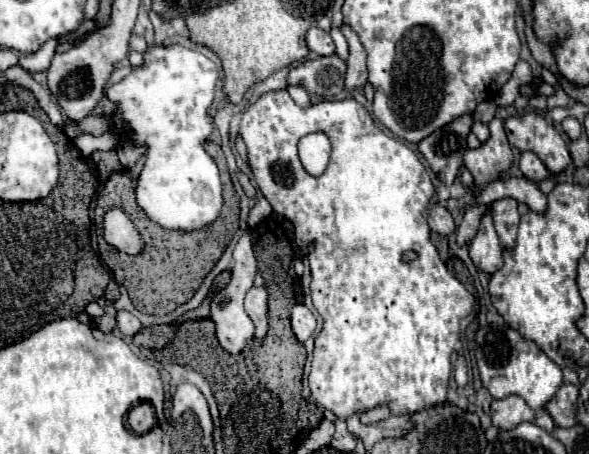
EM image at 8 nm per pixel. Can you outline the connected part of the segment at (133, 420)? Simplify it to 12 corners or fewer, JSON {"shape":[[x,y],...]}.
{"shape":[[127,414],[133,432],[149,432],[157,424],[153,414]]}

